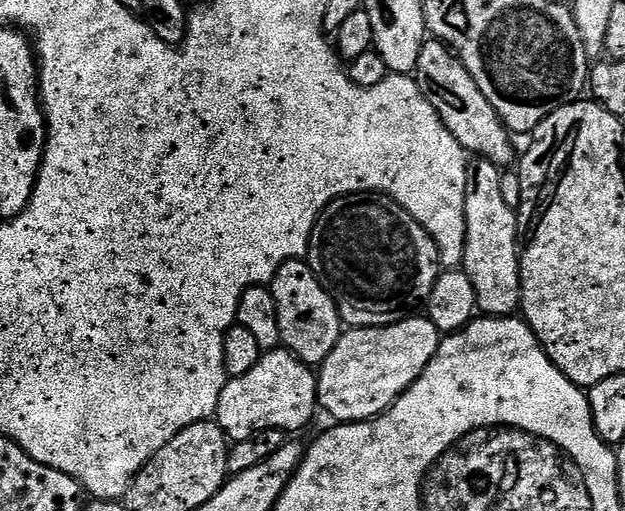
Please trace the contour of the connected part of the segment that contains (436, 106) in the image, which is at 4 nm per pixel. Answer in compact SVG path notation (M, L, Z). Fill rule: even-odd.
M430 38L423 43L416 76L423 94L428 102L432 102L432 110L440 114L452 138L456 138L456 142L460 142L460 146L471 157L489 160L499 166L506 166L510 159L515 159L514 148L510 145L511 133L488 102L488 98L480 94L480 86L476 86L472 74L468 74L462 61L442 41Z

